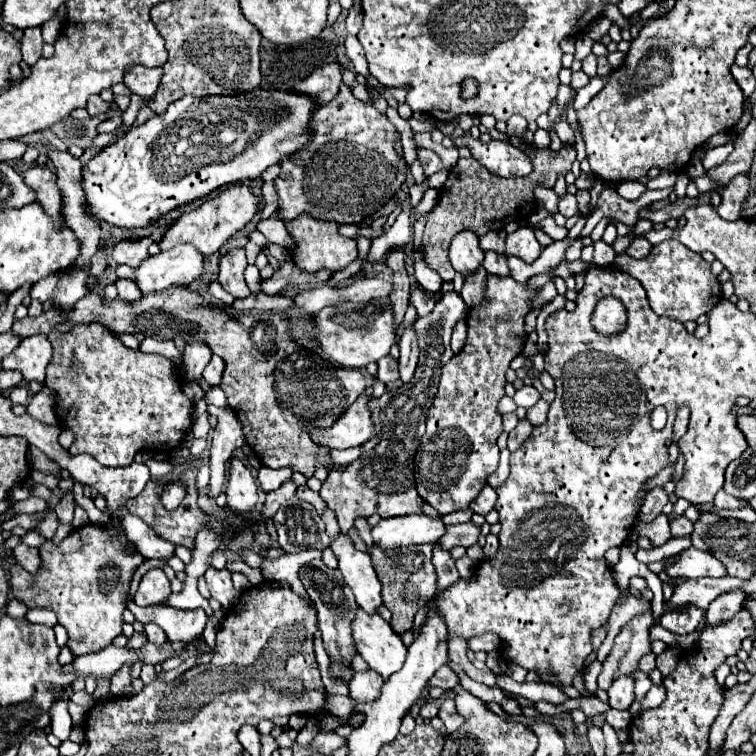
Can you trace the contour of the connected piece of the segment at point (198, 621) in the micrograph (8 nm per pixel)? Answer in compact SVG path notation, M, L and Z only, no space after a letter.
M128 595L127 608L134 613L136 621L140 623L156 623L160 625L168 639L172 641L186 641L196 639L202 635L206 625L206 613L204 609L194 611L180 611L164 605L150 605L150 607L138 607L131 595Z

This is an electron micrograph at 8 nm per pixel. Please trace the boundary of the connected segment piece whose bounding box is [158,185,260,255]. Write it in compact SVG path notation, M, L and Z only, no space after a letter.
M232 185L222 189L216 197L208 199L206 203L202 203L198 209L182 215L160 239L158 247L160 251L168 251L180 243L190 243L194 245L200 253L204 255L212 255L218 253L218 249L236 233L240 233L250 221L252 217L258 213L260 201L258 197L254 197L254 193L250 191L250 187L246 185Z

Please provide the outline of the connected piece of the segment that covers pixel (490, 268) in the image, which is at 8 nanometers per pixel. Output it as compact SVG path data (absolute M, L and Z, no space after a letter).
M488 251L488 253L484 255L482 267L484 267L490 275L500 275L500 277L510 275L510 269L508 269L508 263L506 263L506 257L504 257L502 253Z

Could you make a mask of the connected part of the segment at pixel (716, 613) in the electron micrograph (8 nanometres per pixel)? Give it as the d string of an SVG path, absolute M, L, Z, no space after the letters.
M728 591L728 593L724 593L724 595L718 595L718 597L710 603L710 607L708 607L708 611L706 611L708 623L710 623L710 625L712 625L712 623L722 623L724 619L734 617L734 613L738 613L738 611L742 609L744 599L746 599L744 591Z

